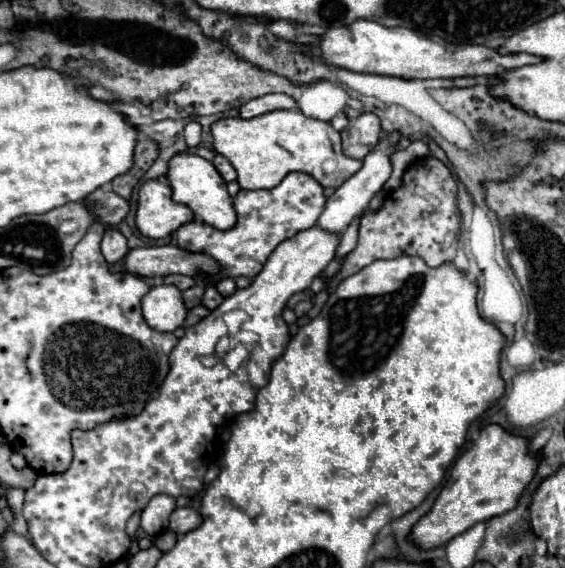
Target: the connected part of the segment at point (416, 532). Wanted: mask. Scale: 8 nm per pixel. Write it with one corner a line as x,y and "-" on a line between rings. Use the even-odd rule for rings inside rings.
490,424
480,432
478,442
472,450
466,450
454,464
450,480
444,484
434,506
424,514
410,530
408,540
422,548
438,548
452,540
454,536
466,532
478,522
484,522
492,516
500,516
516,506
520,494
532,480
540,458
528,454
528,440
508,434
498,424

